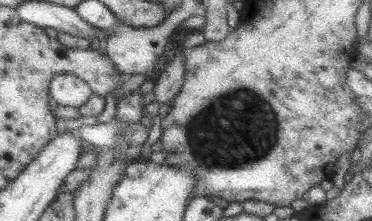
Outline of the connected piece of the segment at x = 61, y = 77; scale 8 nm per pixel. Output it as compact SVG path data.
M56 74L50 80L49 93L58 104L74 108L82 106L93 95L88 83L74 74Z

